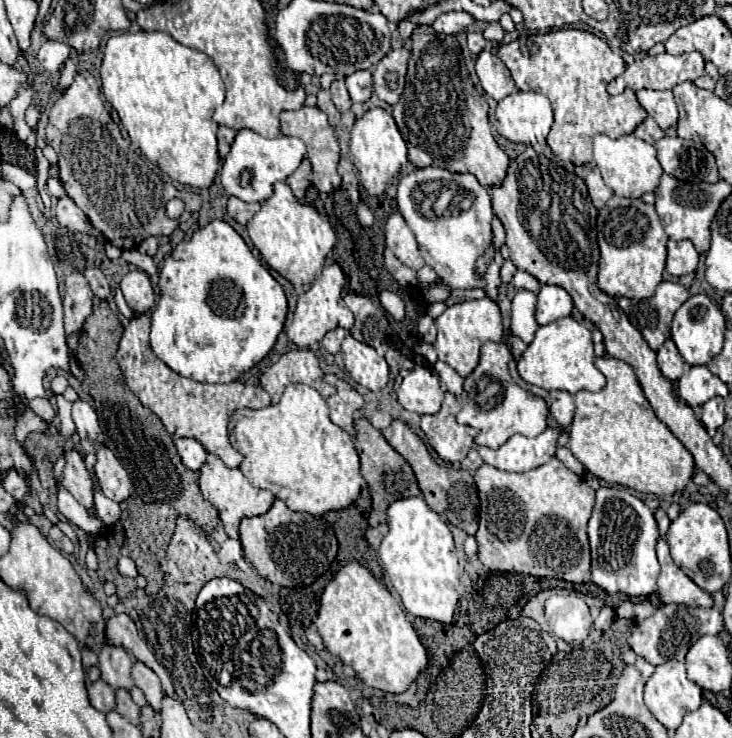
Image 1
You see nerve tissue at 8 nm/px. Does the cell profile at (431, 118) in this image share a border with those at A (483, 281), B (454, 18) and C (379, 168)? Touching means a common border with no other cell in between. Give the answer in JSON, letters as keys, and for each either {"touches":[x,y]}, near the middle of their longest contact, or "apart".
{"A":{"touches":[455,171]},"B":{"touches":[440,33]},"C":{"touches":[401,134]}}

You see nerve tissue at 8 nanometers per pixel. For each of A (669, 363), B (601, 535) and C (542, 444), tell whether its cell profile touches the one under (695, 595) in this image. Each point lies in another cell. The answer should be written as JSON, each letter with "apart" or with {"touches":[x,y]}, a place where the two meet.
{"A":"apart","B":{"touches":[659,565]},"C":"apart"}

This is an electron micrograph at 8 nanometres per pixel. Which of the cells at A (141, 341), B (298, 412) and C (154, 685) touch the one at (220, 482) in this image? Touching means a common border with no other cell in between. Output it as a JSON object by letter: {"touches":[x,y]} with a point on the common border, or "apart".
{"A":{"touches":[222,460]},"B":{"touches":[254,485]},"C":"apart"}

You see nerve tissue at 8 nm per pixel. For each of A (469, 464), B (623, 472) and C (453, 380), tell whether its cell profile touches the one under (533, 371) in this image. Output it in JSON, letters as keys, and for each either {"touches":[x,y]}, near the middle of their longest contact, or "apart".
{"A":"apart","B":{"touches":[602,373]},"C":"apart"}

